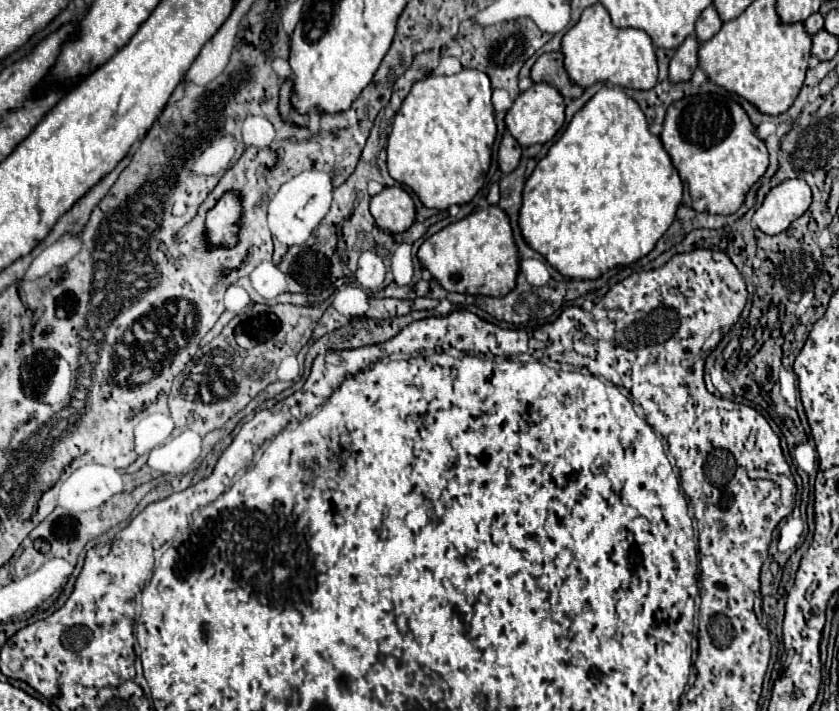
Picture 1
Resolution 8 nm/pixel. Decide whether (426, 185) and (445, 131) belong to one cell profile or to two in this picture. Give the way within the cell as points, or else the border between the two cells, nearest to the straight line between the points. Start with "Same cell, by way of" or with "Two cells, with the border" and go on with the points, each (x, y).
Same cell, by way of (425, 158)

